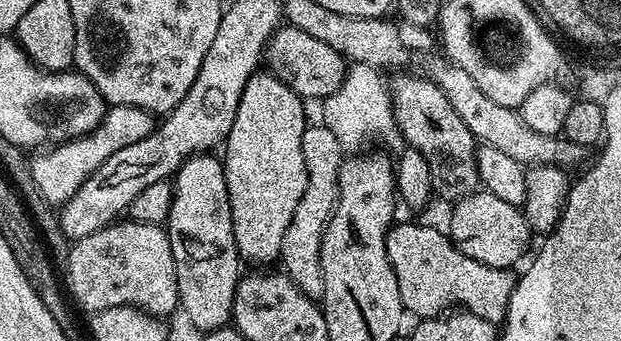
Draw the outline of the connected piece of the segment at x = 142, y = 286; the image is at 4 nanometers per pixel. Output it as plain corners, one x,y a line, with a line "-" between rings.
119,219
69,247
64,285
70,288
75,303
87,309
87,314
93,315
108,307
131,305
154,317
165,318
166,313
179,308
172,243
162,225

